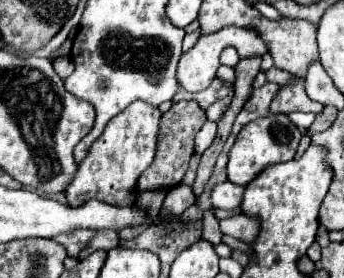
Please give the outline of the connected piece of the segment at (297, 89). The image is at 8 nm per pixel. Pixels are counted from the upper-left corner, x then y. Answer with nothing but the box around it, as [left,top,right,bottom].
[271,75,323,115]

